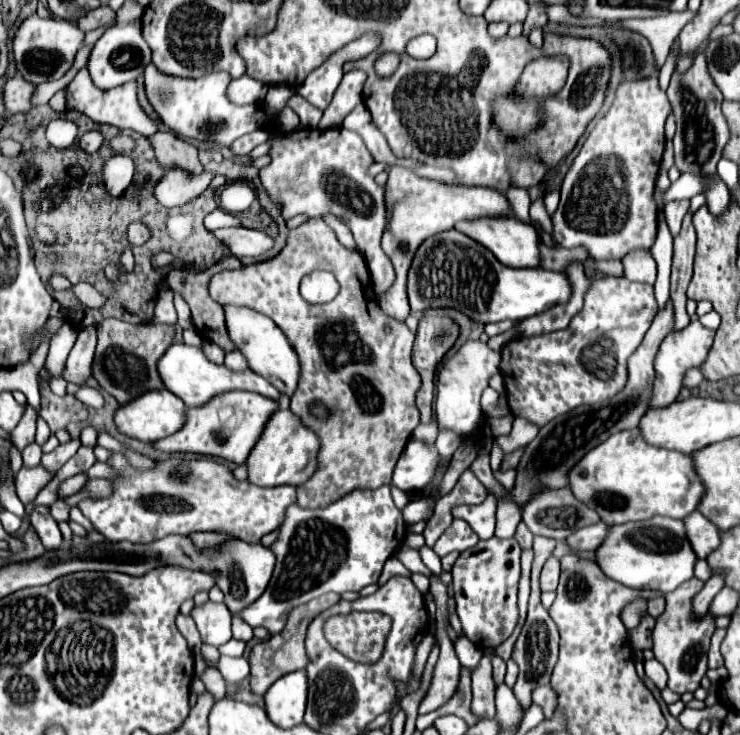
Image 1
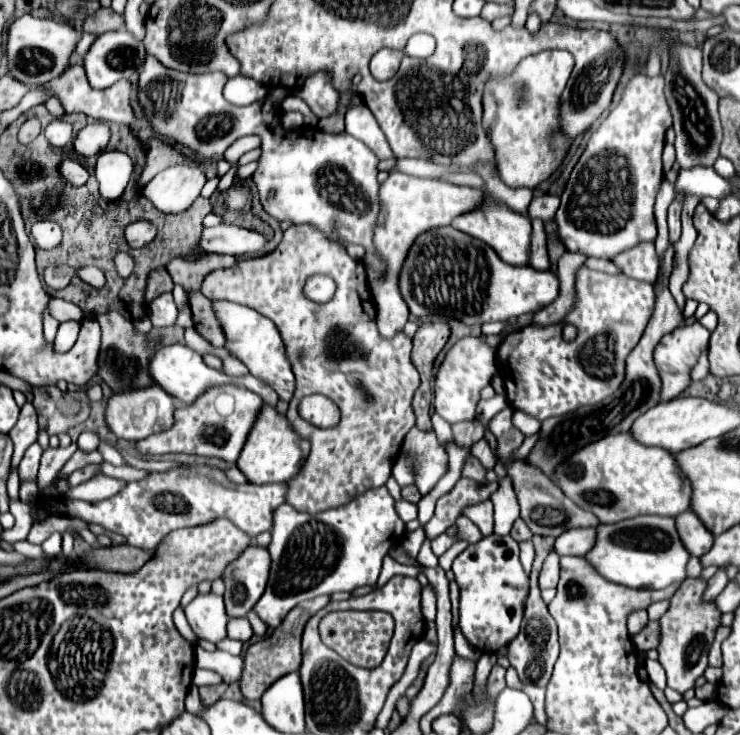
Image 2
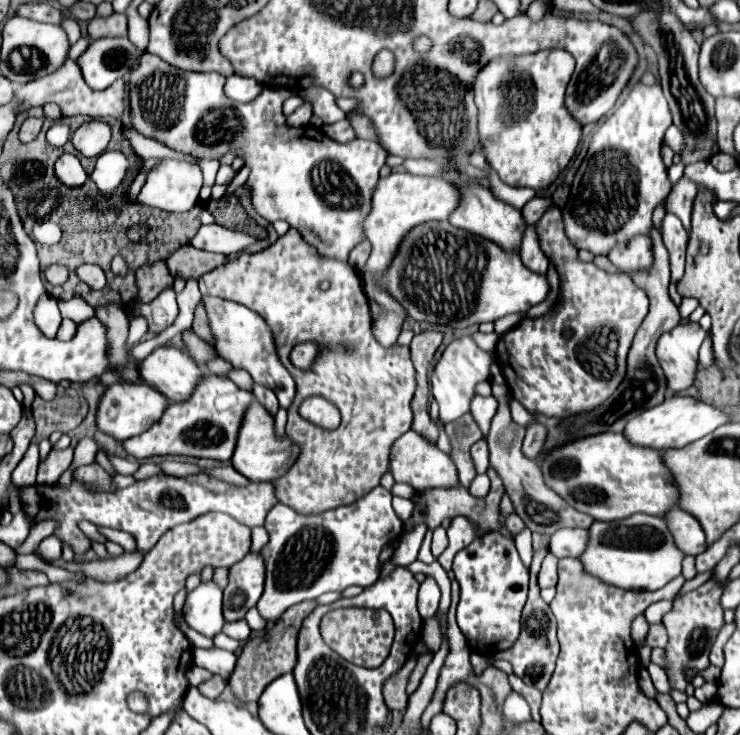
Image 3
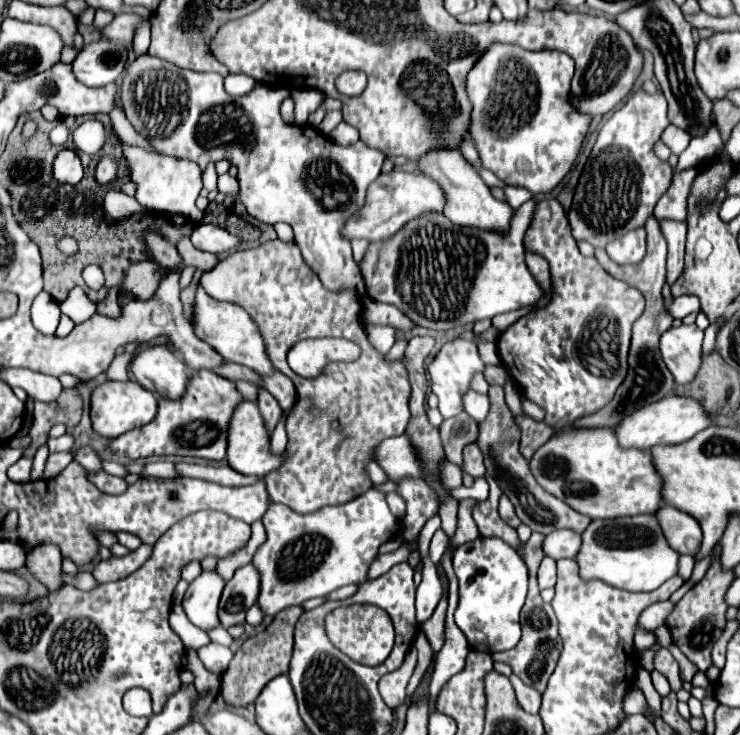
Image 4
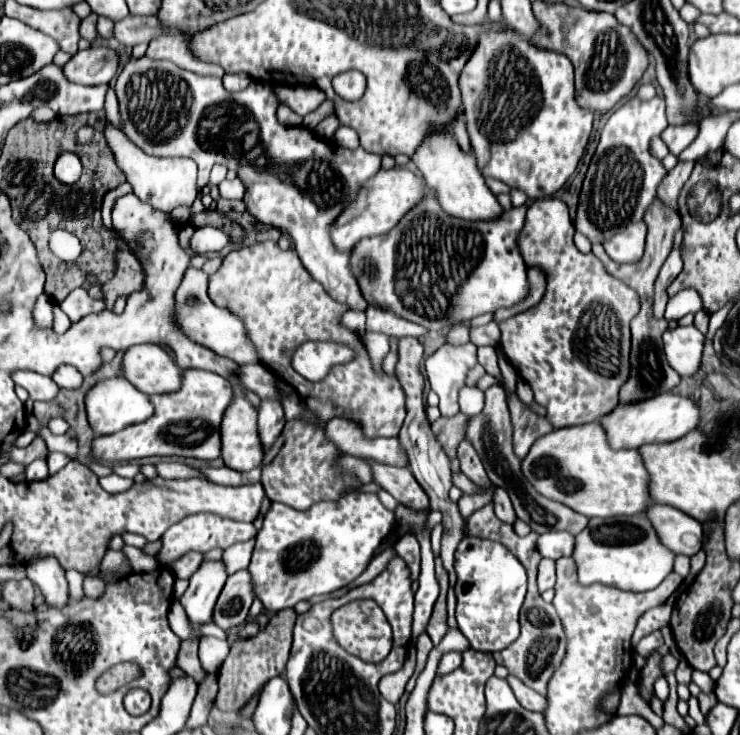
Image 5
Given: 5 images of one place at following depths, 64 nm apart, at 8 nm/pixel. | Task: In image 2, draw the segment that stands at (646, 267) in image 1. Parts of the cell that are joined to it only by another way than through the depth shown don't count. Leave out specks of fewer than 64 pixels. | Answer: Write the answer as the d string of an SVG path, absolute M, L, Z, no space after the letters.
M650 242L650 244L636 244L634 248L614 256L612 262L626 276L630 276L634 280L644 280L644 282L650 282L650 284L654 284L654 280L656 280L658 256L656 256L654 242Z

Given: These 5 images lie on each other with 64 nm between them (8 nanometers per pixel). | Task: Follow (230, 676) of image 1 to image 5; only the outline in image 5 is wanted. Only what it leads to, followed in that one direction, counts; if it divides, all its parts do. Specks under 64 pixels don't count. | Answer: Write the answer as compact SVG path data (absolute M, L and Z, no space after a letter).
M202 636L200 638L200 660L202 660L202 668L206 668L206 672L216 674L218 668L222 666L222 662L226 660L230 652L230 646L226 640L214 638L214 636Z

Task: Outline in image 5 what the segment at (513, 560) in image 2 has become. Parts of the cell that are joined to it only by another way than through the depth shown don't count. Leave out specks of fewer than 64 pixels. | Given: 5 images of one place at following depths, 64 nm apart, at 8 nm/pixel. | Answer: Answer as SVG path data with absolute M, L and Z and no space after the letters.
M466 536L458 544L458 548L456 548L454 568L456 568L456 574L458 574L458 582L456 582L456 590L454 590L456 592L456 602L458 602L456 604L458 628L470 640L470 646L474 650L480 650L480 652L498 652L498 650L504 650L520 634L518 612L520 612L520 606L524 602L524 594L526 594L526 570L524 570L524 566L500 542Z

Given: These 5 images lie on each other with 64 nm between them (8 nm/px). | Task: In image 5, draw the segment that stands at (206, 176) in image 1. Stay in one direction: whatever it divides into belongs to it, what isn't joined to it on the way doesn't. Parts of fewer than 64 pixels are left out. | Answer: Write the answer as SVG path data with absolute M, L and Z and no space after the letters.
M106 120L104 126L104 136L106 142L116 158L118 168L126 174L128 184L132 184L134 194L148 202L150 206L154 206L156 210L170 214L176 206L180 204L192 204L194 198L198 196L198 188L196 188L196 164L190 158L158 158L158 156L146 156L138 146L134 146L124 134L122 130L118 130L116 126L112 126Z

